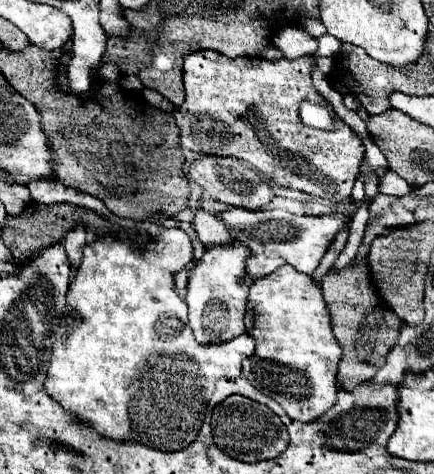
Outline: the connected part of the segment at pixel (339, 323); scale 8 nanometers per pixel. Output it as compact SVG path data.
M366 260L362 264L350 264L340 272L328 272L322 278L322 294L328 314L332 318L332 332L342 346L342 358L338 364L338 382L344 390L354 390L360 382L374 378L374 374L386 364L386 354L398 342L402 320L382 302L370 282L370 270Z

